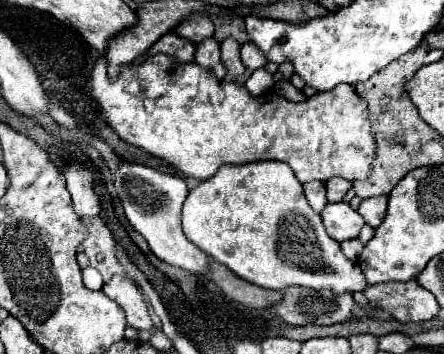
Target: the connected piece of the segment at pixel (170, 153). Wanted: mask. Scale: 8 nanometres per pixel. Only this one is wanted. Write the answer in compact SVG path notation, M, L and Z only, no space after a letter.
M155 54L141 64L123 66L113 84L109 82L105 68L105 60L97 58L91 72L91 96L101 106L109 126L121 136L121 140L171 162L183 176L207 180L223 164L245 164L257 160L281 160L289 164L301 184L311 180L327 182L335 176L357 182L365 180L371 172L377 146L369 126L369 110L365 100L361 100L349 84L337 84L333 90L317 92L303 102L291 102L285 98L273 98L269 92L251 96L245 86L217 80L213 70L205 70L203 66L197 66L197 62L175 64L175 58L165 54Z

